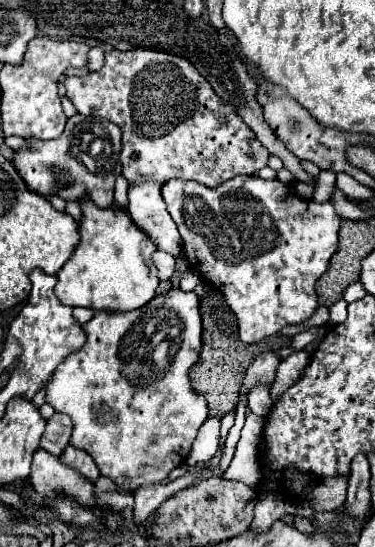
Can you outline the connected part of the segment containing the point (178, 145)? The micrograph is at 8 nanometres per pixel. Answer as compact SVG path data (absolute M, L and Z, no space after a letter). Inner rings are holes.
M130 49L130 51L108 51L104 55L104 65L100 71L94 71L94 73L86 73L86 75L70 75L66 77L64 81L66 85L66 97L74 103L76 111L80 115L96 115L96 117L104 117L112 123L116 123L120 129L122 129L122 175L124 179L128 181L128 185L136 185L138 181L144 181L144 179L154 179L158 183L166 183L170 179L184 179L184 181L198 181L206 187L218 187L222 185L224 181L236 177L236 175L252 175L252 173L258 173L262 167L268 165L268 149L254 137L254 131L238 117L238 113L230 113L228 111L228 105L214 93L214 89L210 87L210 83L196 71L196 67L182 59L182 57L176 57L176 55L170 55L170 53L164 53L164 51L154 51L154 49ZM248 151L254 153L254 159L248 157Z

